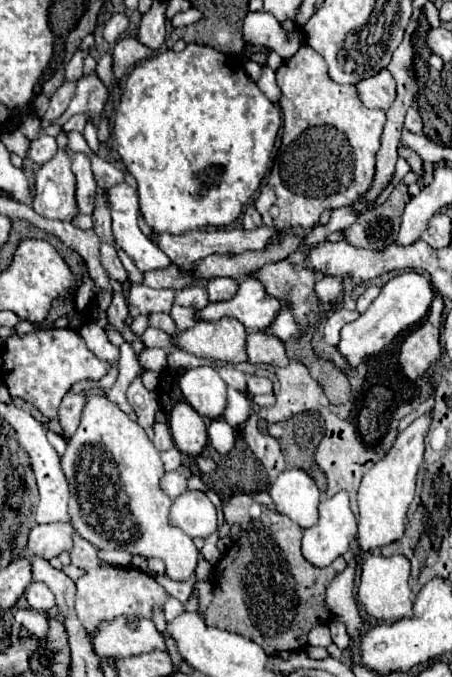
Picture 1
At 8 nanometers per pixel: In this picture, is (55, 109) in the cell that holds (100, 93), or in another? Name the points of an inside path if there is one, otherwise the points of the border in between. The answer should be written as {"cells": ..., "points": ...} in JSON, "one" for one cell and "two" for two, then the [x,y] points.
{"cells":"two","points":[[67,109],[69,103],[71,102],[71,99],[75,96],[78,80]]}

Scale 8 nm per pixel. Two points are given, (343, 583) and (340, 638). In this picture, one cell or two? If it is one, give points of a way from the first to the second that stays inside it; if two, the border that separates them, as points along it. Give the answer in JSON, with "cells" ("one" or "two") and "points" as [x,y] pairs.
{"cells":"two","points":[[329,622],[343,623],[343,625],[345,625],[346,627],[347,633],[349,634],[350,640]]}

